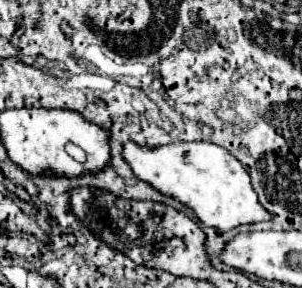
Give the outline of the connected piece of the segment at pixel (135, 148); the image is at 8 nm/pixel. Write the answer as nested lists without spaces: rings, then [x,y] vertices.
[[[125,142],[123,158],[139,180],[145,180],[157,192],[171,196],[183,206],[191,208],[203,226],[227,232],[241,224],[253,224],[271,218],[271,214],[259,204],[247,170],[221,146],[211,142],[175,142],[147,148],[139,146],[137,142]]]

